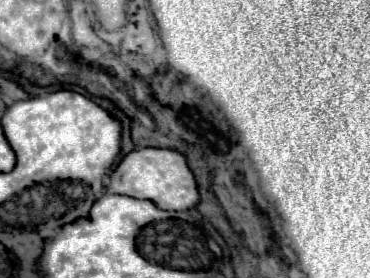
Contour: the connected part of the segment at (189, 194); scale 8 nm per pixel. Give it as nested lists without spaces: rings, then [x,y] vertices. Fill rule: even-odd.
[[[154,147],[134,149],[132,153],[128,153],[118,165],[118,169],[112,173],[108,191],[136,199],[148,199],[166,211],[188,211],[200,201],[196,179],[186,163],[186,157],[172,149]]]

